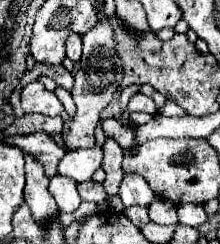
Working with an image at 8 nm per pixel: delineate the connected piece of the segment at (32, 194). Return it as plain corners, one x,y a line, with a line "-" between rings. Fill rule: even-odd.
25,154
25,172
27,172
25,204
31,208
33,220
45,226
49,218
57,212
57,204
47,190
49,178
43,174
43,166
37,160
33,160
33,156
29,154

